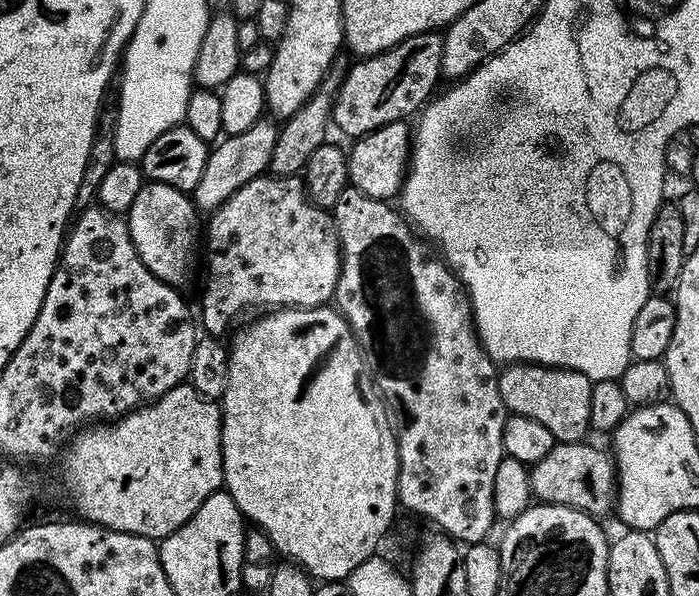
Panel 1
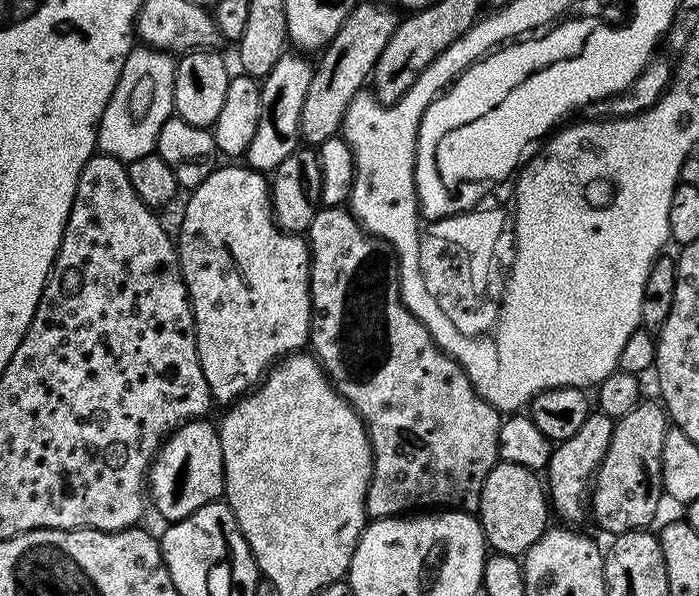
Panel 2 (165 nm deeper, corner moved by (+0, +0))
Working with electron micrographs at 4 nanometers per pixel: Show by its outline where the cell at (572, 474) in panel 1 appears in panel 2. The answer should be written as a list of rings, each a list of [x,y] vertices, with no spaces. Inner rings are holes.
[[[641,402],[633,412],[616,421],[614,438],[590,485],[590,516],[602,531],[612,532],[613,537],[638,532],[647,529],[655,518],[664,492],[662,450],[669,427],[668,414],[659,403]]]

